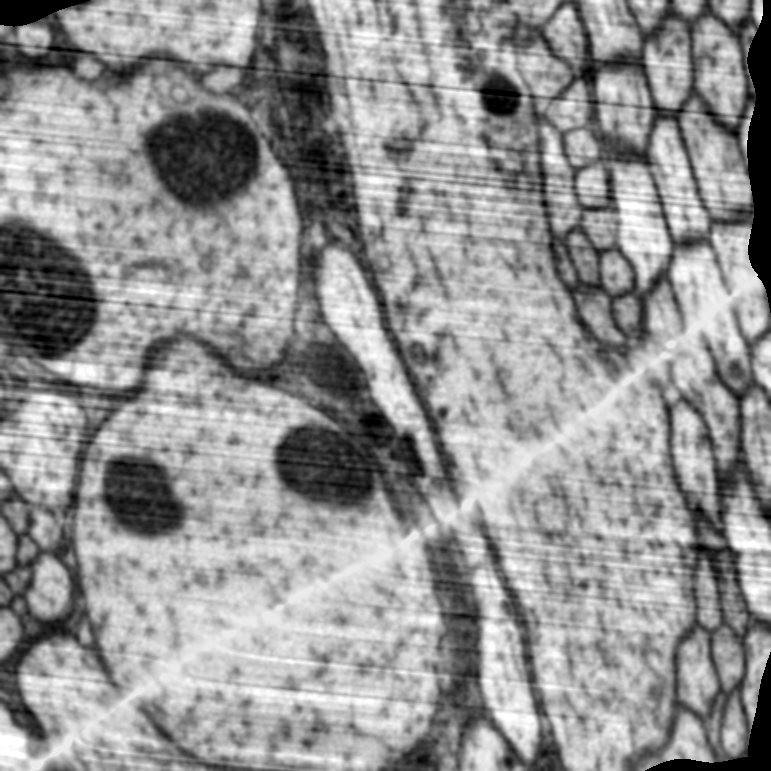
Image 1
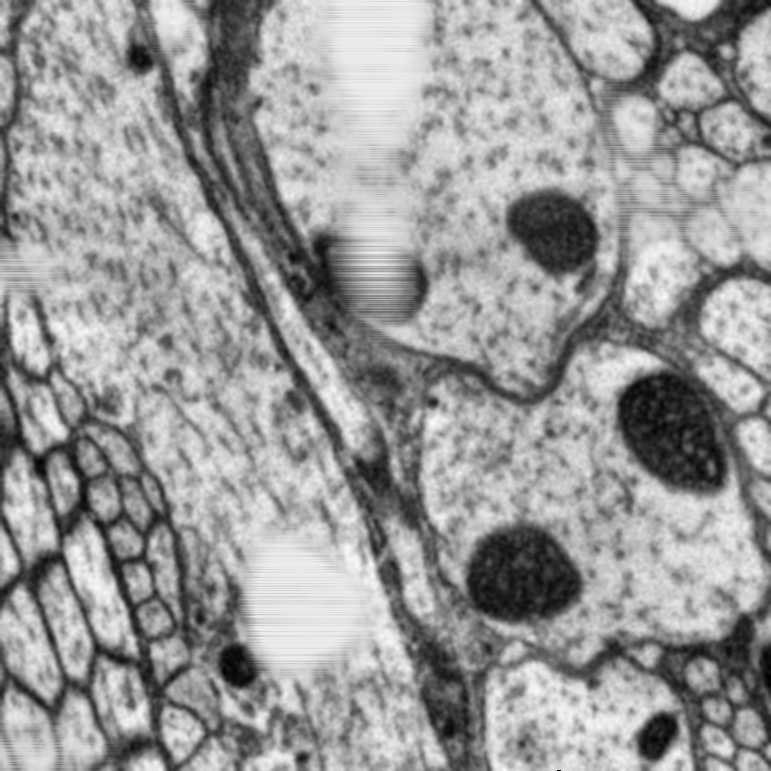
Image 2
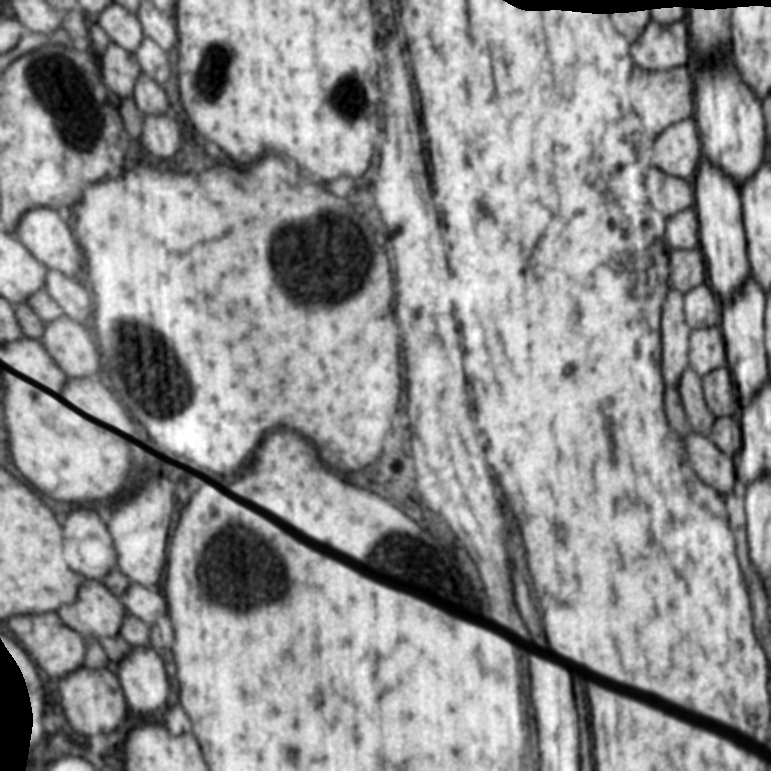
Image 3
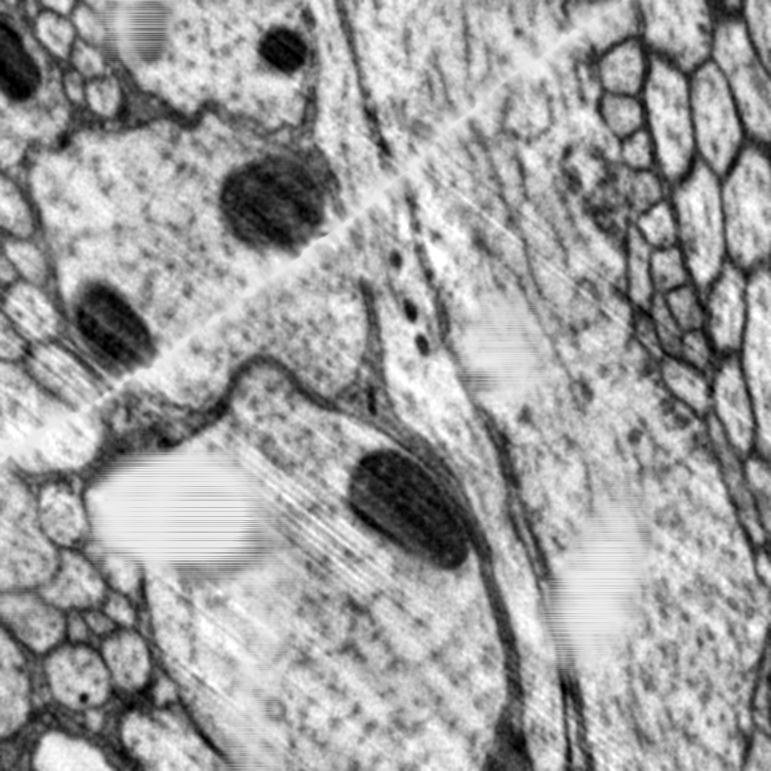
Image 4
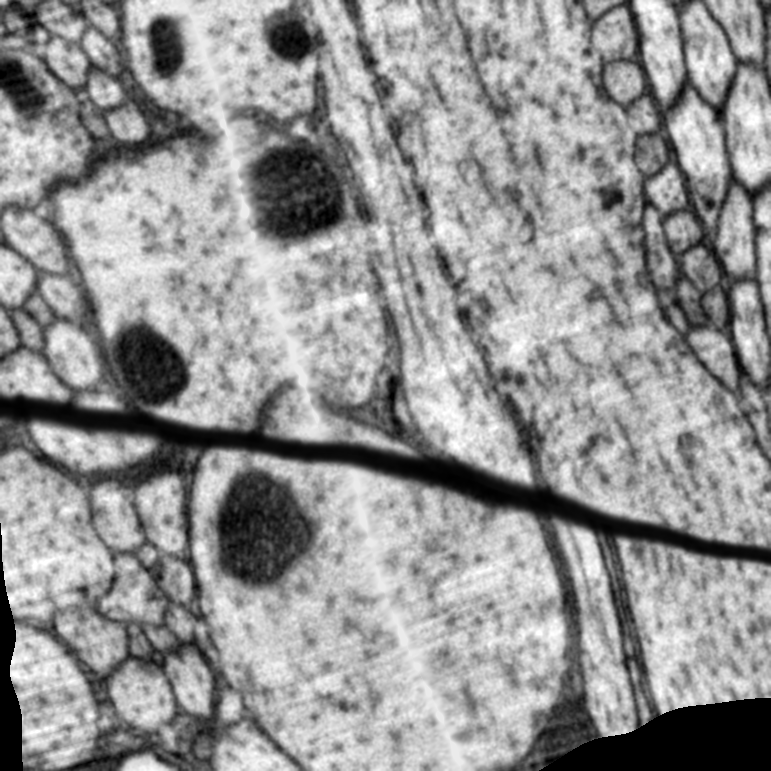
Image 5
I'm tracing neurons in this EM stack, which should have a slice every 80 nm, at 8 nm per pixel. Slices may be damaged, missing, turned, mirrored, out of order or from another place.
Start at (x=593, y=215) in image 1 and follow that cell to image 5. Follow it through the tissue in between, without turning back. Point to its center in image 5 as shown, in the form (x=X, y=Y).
(x=684, y=233)

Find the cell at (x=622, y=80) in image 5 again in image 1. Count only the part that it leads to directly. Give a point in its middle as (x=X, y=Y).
(x=547, y=76)

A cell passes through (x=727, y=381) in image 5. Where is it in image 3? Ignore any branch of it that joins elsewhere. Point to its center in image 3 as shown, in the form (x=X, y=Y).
(x=712, y=466)

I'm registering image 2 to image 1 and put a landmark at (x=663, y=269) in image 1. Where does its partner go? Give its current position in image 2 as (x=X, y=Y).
(x=59, y=511)

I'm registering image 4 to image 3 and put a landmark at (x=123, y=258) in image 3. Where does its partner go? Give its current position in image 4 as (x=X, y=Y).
(x=72, y=210)

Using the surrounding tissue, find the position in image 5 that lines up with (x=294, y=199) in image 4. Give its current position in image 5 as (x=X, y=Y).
(x=312, y=183)

